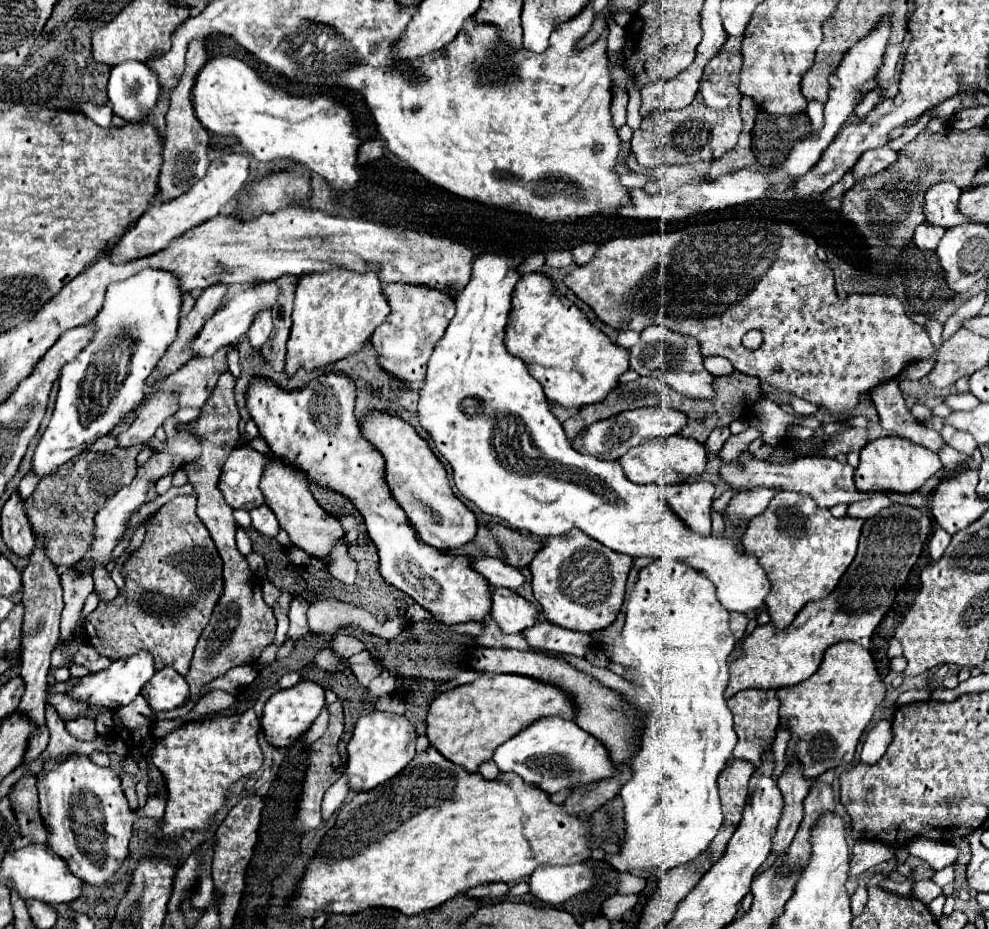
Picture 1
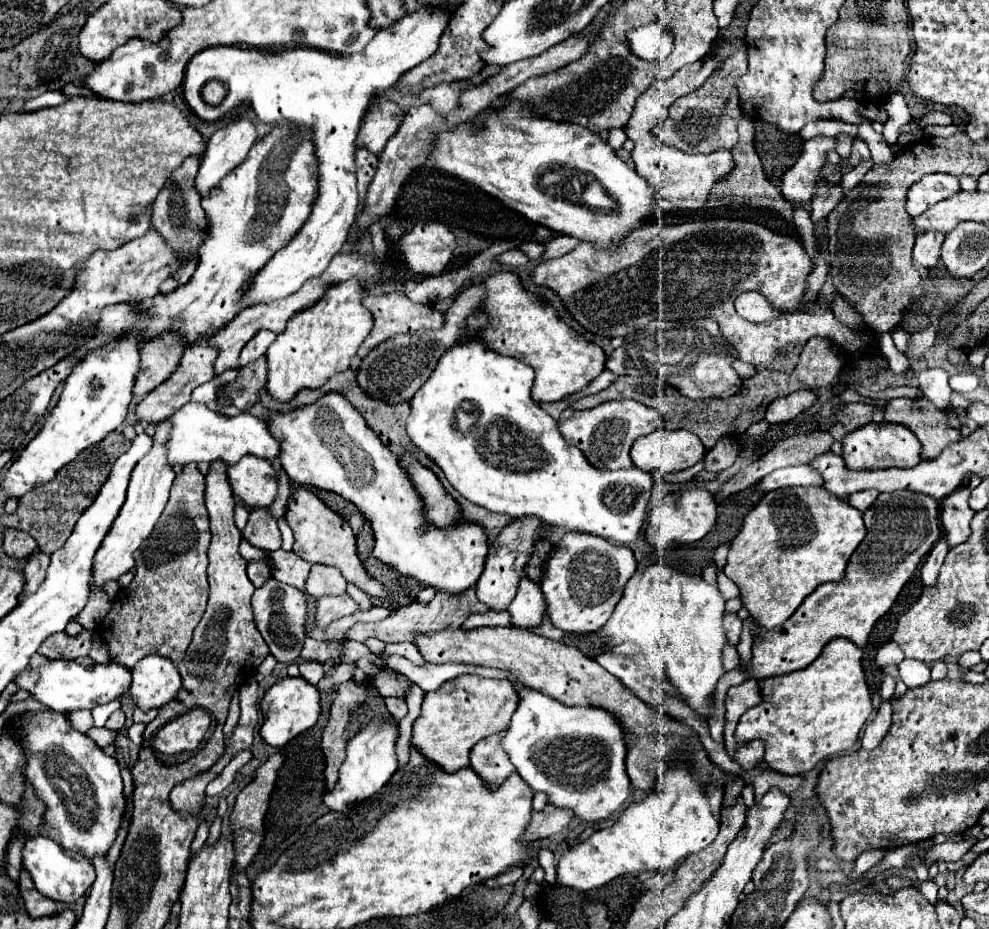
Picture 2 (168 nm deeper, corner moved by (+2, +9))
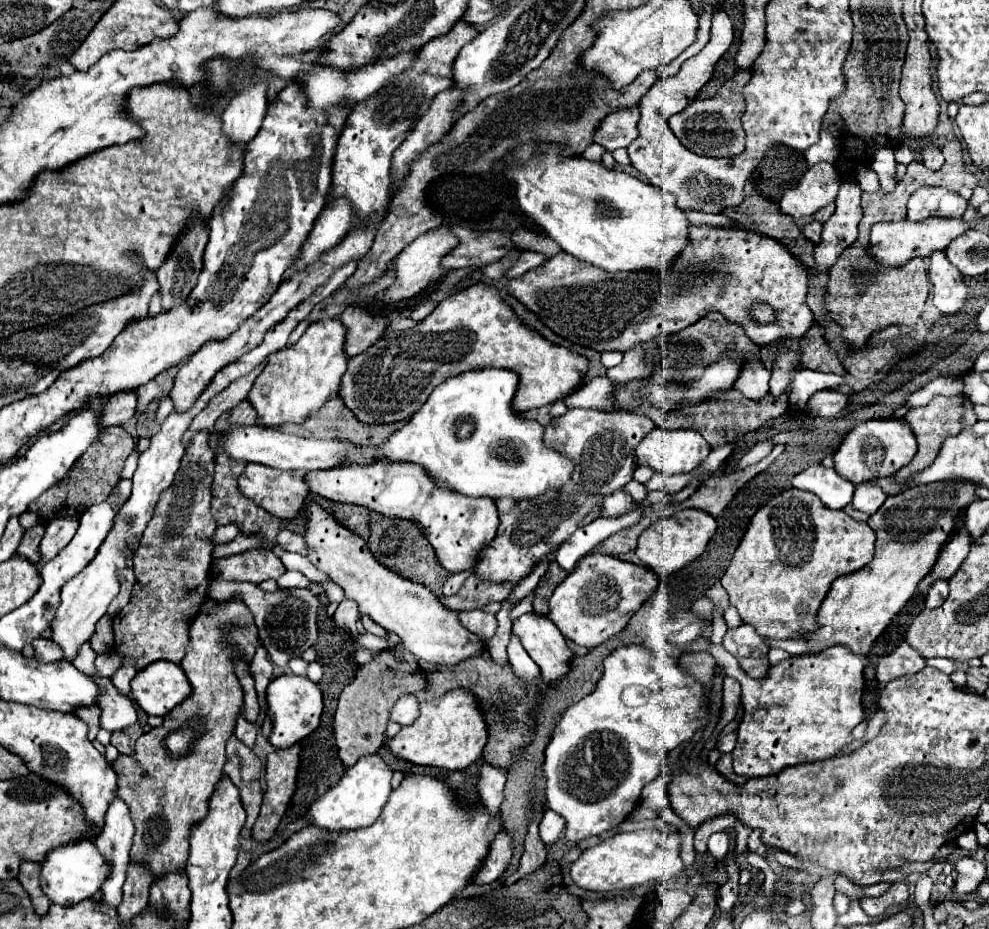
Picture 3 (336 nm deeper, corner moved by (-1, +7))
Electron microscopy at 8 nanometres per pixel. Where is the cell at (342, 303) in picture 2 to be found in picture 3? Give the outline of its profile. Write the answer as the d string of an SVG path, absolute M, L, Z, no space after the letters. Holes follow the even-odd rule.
M338 317L310 323L304 335L290 347L272 353L266 367L254 381L248 393L248 401L258 411L258 421L266 427L278 427L280 423L302 423L310 413L318 411L324 401L340 387L346 371L346 327Z

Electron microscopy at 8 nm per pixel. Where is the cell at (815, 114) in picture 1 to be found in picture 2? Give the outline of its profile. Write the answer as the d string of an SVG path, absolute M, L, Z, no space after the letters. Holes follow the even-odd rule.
M817 136L805 141L803 153L797 163L783 175L781 193L787 201L797 205L809 205L817 193L817 183L823 179L821 169L827 163L827 151L837 147L837 139Z

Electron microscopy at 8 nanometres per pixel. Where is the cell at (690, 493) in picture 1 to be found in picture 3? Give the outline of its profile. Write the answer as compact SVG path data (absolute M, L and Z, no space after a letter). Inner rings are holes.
M682 509L682 511L674 513L672 517L664 517L664 519L658 519L656 523L652 523L638 537L636 555L658 575L666 577L666 575L674 573L676 569L684 567L686 563L694 561L696 557L700 557L704 553L710 537L714 535L714 531L716 531L716 519L710 513L704 513L700 509Z

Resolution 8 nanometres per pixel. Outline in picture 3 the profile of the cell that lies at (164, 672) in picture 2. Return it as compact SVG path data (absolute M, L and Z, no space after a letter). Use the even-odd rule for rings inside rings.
M154 661L132 679L132 699L148 715L168 715L190 691L186 673L170 661Z

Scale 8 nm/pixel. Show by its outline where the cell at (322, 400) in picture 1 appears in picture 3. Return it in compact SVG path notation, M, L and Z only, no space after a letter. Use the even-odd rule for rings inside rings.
M372 461L370 465L342 465L334 469L308 471L304 477L308 489L320 497L368 507L384 517L410 519L420 525L436 551L438 563L450 571L472 571L480 563L482 551L492 543L498 529L494 501L464 497L452 489L442 489L428 477L426 469L404 461Z

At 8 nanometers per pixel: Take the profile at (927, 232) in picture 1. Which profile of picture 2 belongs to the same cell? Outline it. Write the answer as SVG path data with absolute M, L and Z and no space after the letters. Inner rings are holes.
M925 233L917 235L915 247L913 247L913 259L925 269L933 269L939 263L939 249L943 243L943 233Z

